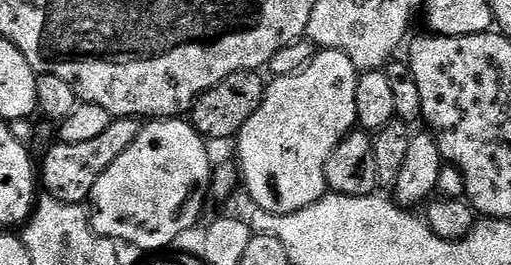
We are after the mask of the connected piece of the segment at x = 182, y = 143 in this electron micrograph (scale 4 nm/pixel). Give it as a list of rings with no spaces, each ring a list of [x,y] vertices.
[[[153,119],[144,124],[135,143],[131,143],[131,147],[99,175],[99,183],[95,183],[91,198],[94,231],[101,237],[111,237],[118,243],[126,241],[141,249],[165,249],[172,241],[179,240],[188,229],[196,227],[197,220],[205,213],[205,204],[211,201],[215,164],[209,158],[208,147],[206,138],[188,120]]]

